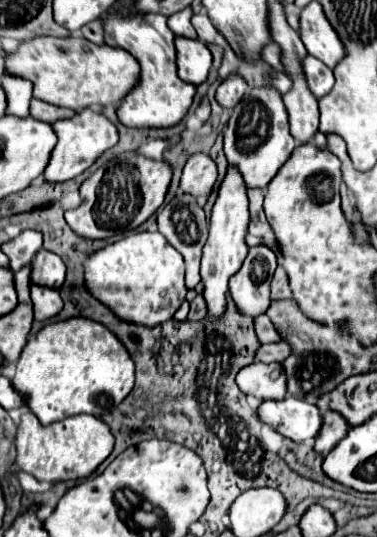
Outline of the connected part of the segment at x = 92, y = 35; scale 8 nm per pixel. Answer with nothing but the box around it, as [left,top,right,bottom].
[81,20,103,44]

